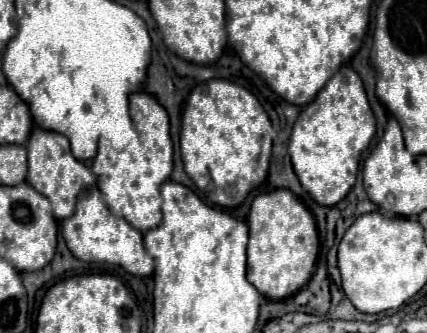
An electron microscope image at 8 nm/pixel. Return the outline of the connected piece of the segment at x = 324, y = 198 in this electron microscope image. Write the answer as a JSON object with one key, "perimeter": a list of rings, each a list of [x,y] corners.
{"perimeter":[[[344,66],[318,92],[316,100],[302,110],[288,144],[294,172],[316,204],[336,206],[346,198],[356,182],[362,152],[370,146],[374,134],[376,122],[362,80],[350,66]]]}

